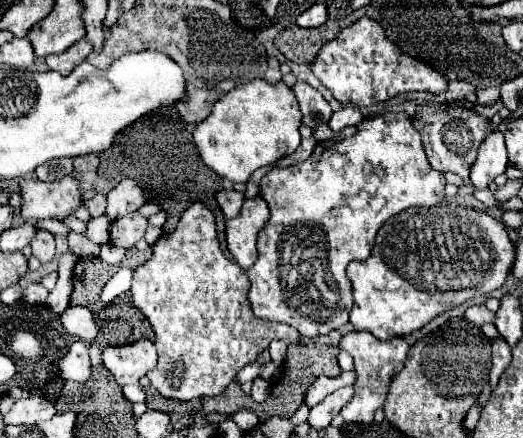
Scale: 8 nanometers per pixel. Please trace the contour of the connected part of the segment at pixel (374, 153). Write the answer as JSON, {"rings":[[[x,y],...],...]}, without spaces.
{"rings":[[[397,110],[365,118],[357,130],[359,132],[351,138],[317,142],[305,162],[289,168],[271,168],[261,182],[261,198],[267,202],[271,218],[259,232],[259,258],[255,266],[247,270],[251,280],[247,298],[257,318],[285,322],[305,338],[329,334],[349,322],[353,296],[345,268],[351,260],[365,260],[369,256],[375,234],[387,218],[411,206],[431,208],[445,200],[445,178],[437,170],[431,170],[419,134],[415,134],[411,118],[405,112]]]}

